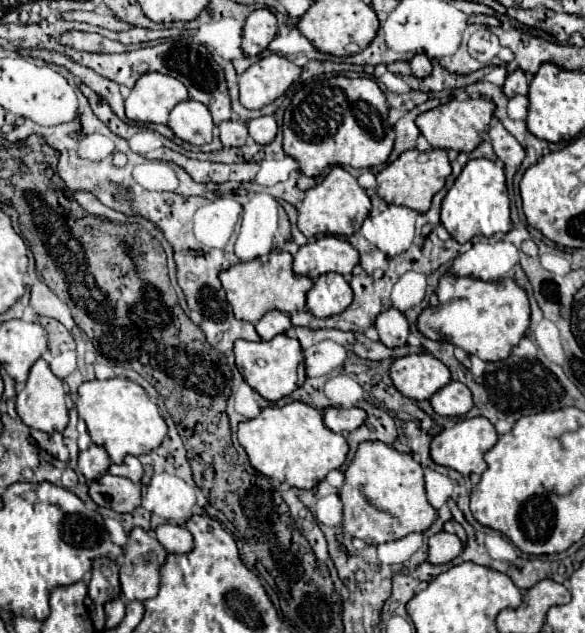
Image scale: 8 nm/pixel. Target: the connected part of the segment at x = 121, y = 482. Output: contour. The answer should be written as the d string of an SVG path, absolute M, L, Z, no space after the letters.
M101 475L89 487L89 497L99 505L117 513L131 513L141 505L141 487L125 477Z

